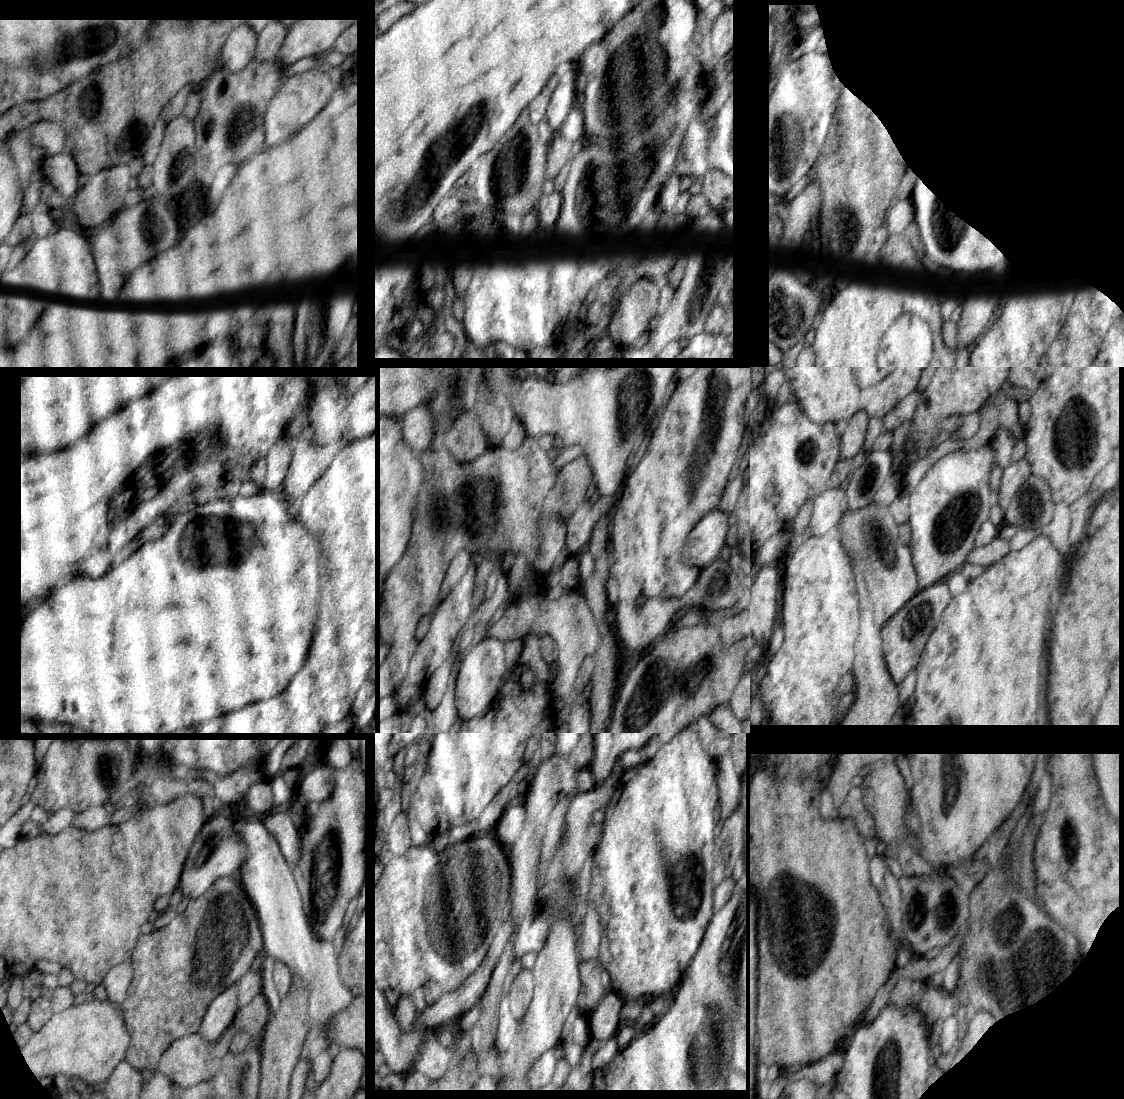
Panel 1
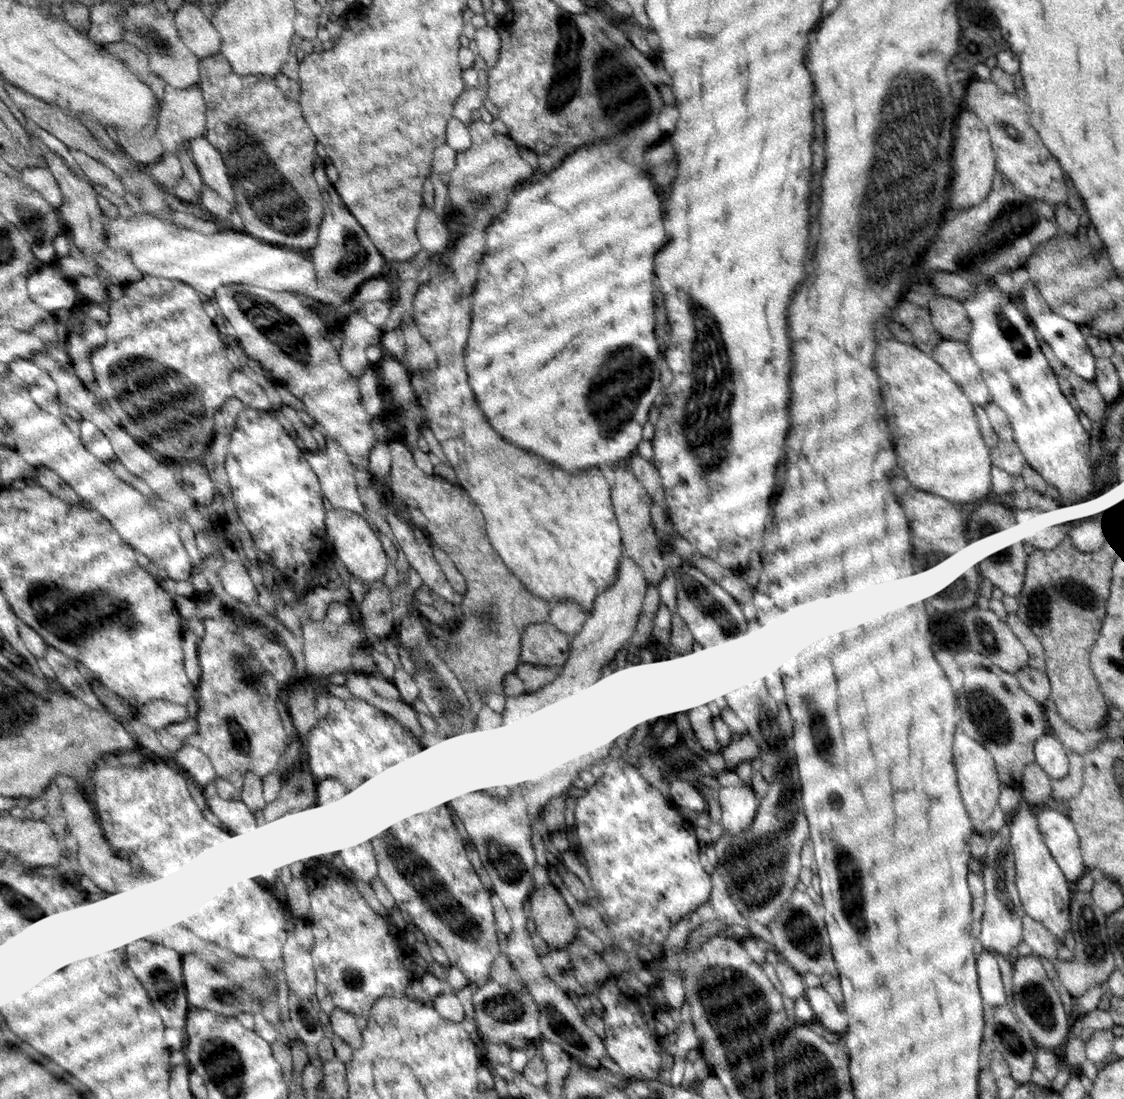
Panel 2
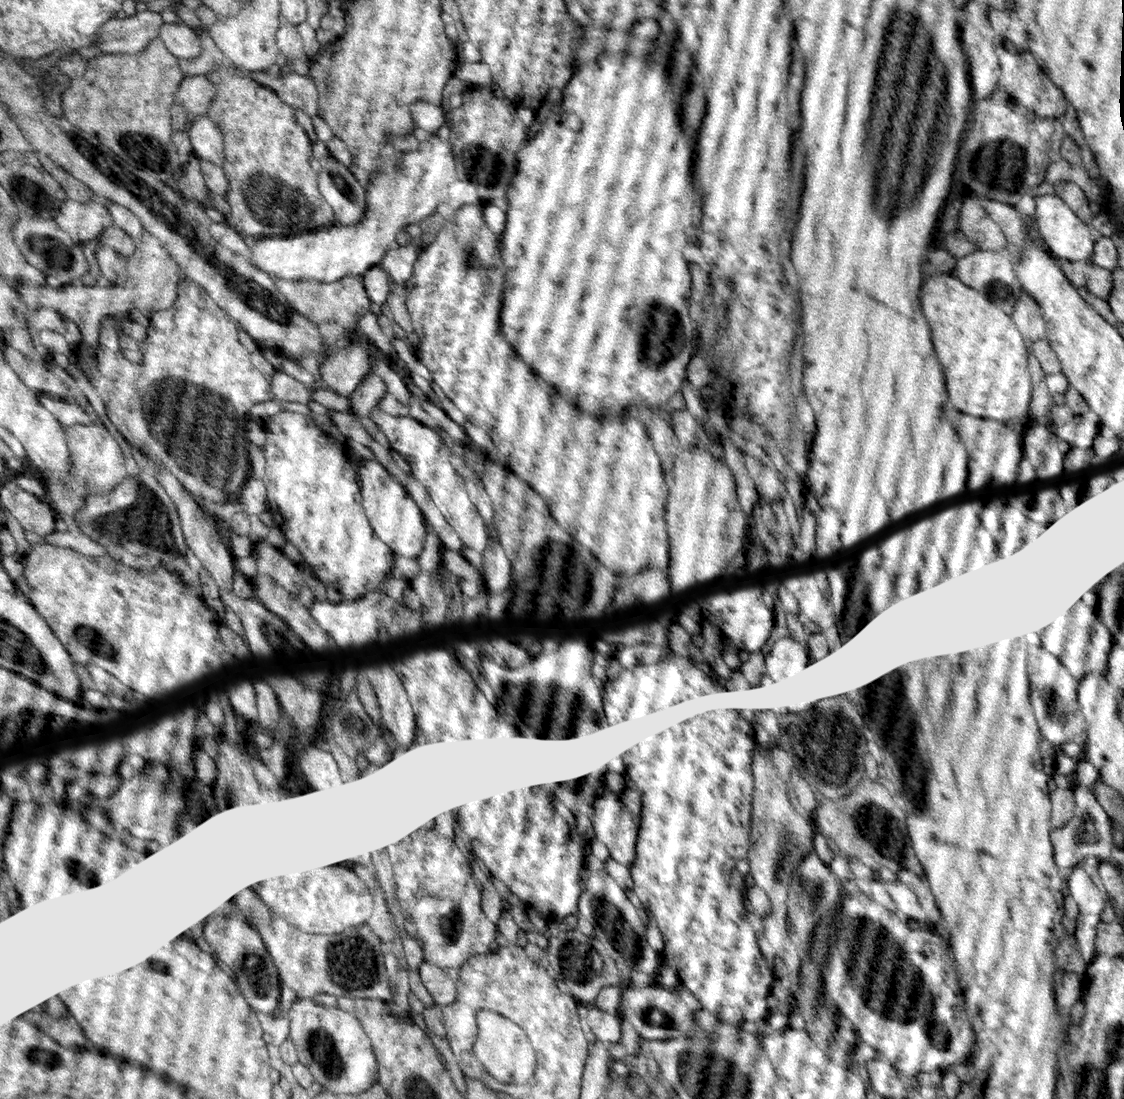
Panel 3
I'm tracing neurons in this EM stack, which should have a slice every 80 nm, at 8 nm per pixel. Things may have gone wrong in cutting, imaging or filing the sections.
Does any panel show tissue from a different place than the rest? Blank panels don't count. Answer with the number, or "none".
none

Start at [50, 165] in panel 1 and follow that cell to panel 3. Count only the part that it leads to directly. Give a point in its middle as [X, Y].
[1078, 433]

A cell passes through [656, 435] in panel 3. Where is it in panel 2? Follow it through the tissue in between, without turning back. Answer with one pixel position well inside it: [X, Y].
[631, 501]

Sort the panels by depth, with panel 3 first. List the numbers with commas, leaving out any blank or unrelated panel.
3, 1, 2

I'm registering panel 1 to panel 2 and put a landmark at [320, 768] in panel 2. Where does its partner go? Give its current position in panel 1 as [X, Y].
[687, 574]

